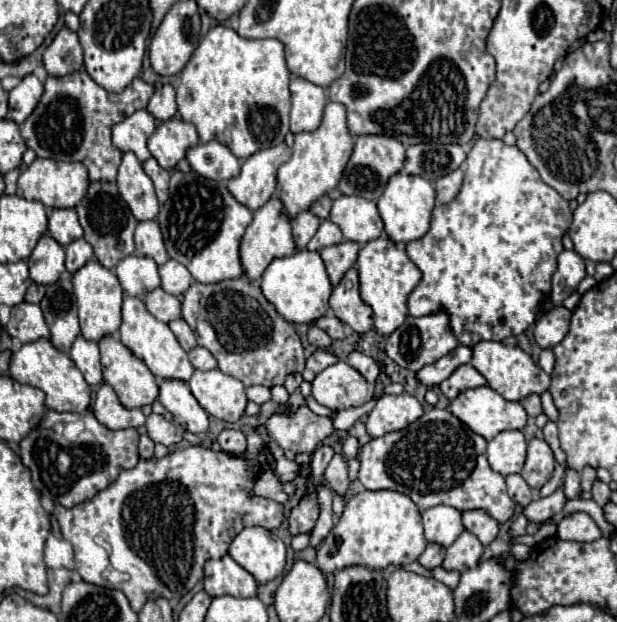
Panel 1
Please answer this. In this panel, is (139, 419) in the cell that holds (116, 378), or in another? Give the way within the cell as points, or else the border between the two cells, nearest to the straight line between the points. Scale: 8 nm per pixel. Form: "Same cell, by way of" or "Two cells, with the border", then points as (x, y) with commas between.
Two cells, with the border (104, 381), (115, 390), (119, 397), (119, 402), (125, 408), (143, 409)

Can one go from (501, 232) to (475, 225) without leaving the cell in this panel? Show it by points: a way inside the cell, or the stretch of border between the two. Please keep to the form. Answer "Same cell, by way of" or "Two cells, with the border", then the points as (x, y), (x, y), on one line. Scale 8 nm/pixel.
Same cell, by way of (492, 233), (477, 230)

